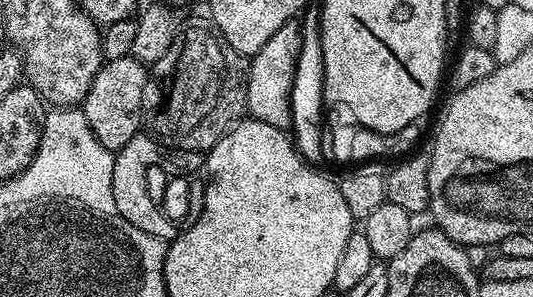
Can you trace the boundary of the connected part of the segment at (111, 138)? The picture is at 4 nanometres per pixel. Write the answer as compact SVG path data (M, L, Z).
M130 55L112 61L104 60L97 71L81 108L85 119L89 119L89 127L106 149L117 151L134 137L140 136L148 76L148 66Z

